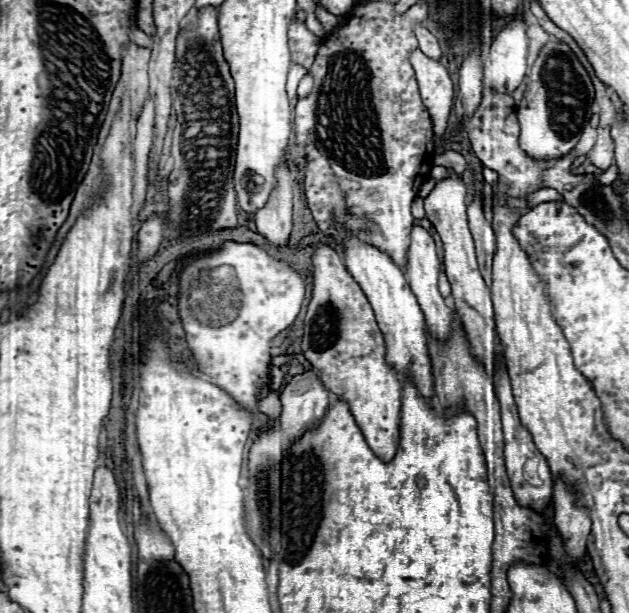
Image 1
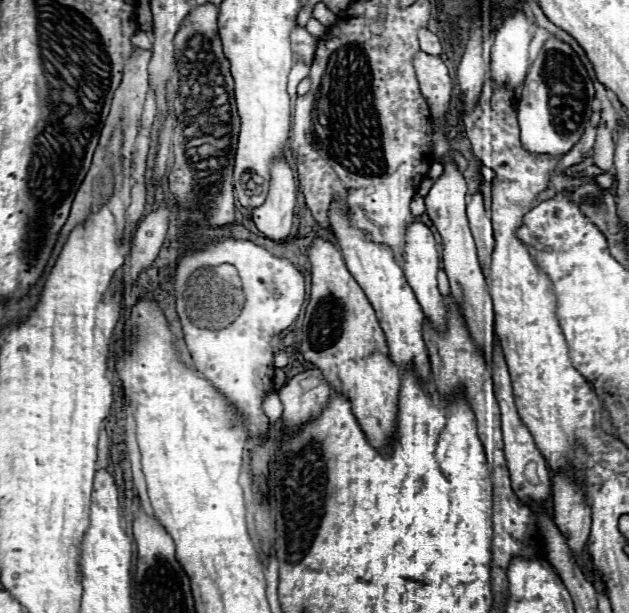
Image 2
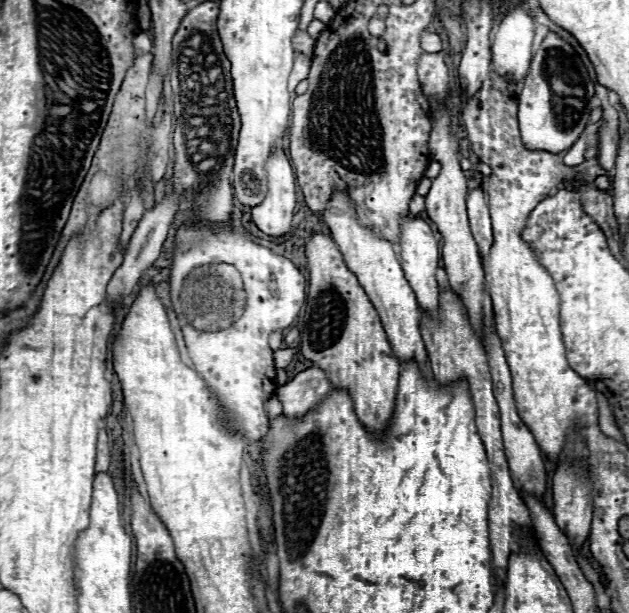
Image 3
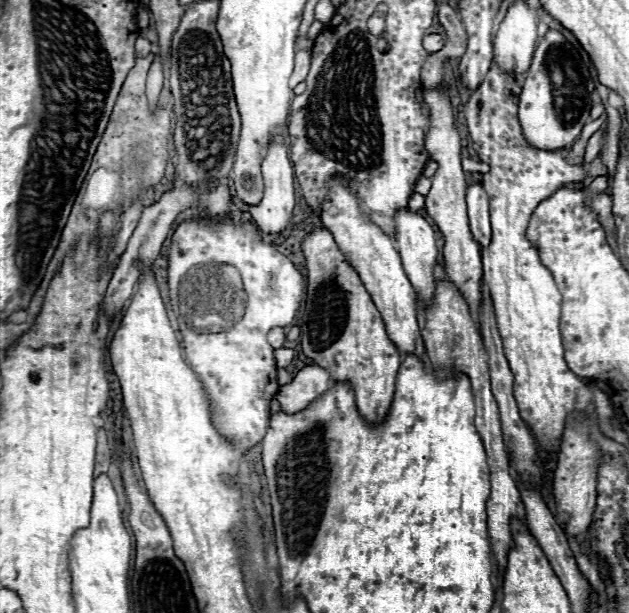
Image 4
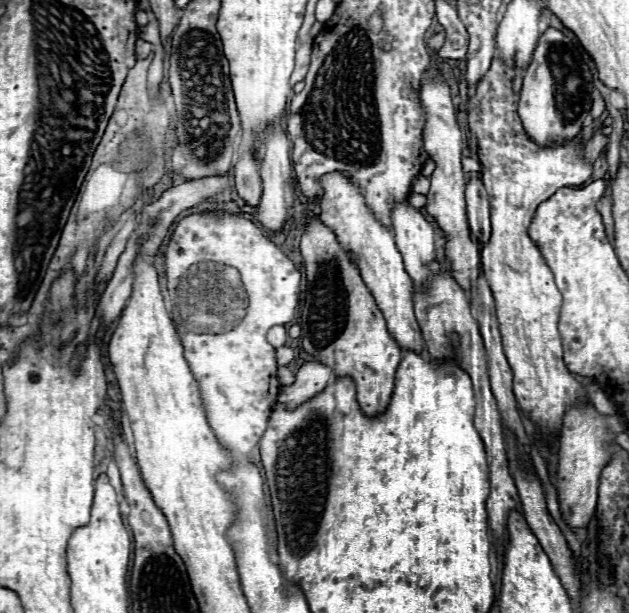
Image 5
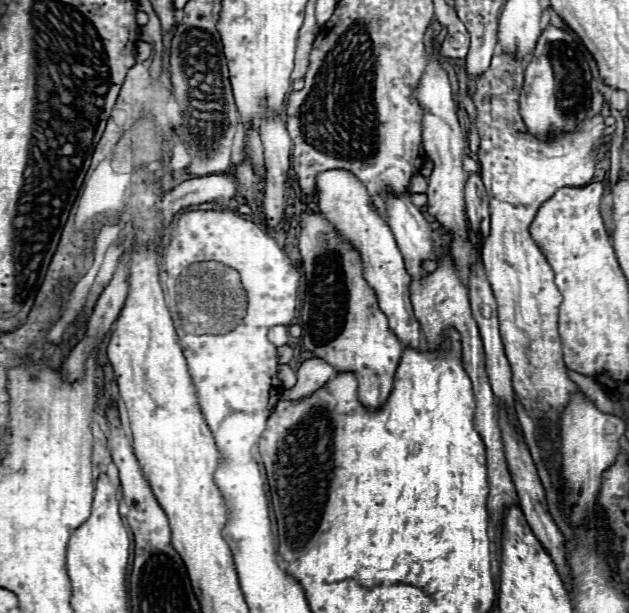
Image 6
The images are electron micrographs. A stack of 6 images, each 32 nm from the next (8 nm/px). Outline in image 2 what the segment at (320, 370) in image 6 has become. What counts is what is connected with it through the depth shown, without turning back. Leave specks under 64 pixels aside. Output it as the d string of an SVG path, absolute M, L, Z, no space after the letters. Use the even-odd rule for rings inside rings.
M312 368L296 374L286 386L278 388L278 396L284 404L284 424L288 428L296 428L320 414L330 396L330 386L326 384L322 372Z

